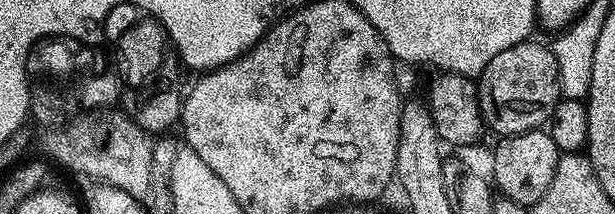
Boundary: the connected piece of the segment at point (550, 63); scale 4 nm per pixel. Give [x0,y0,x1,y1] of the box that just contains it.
[477,41,561,137]

